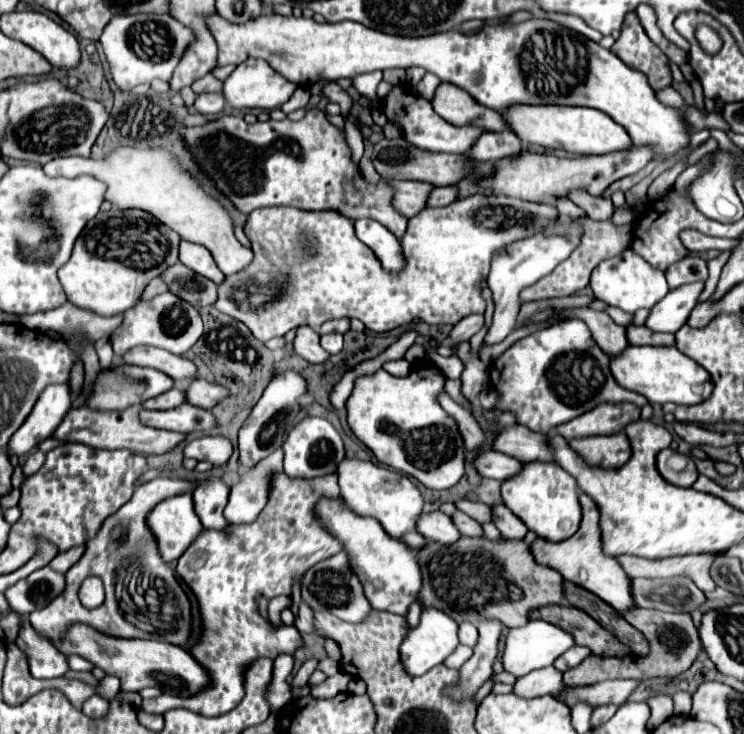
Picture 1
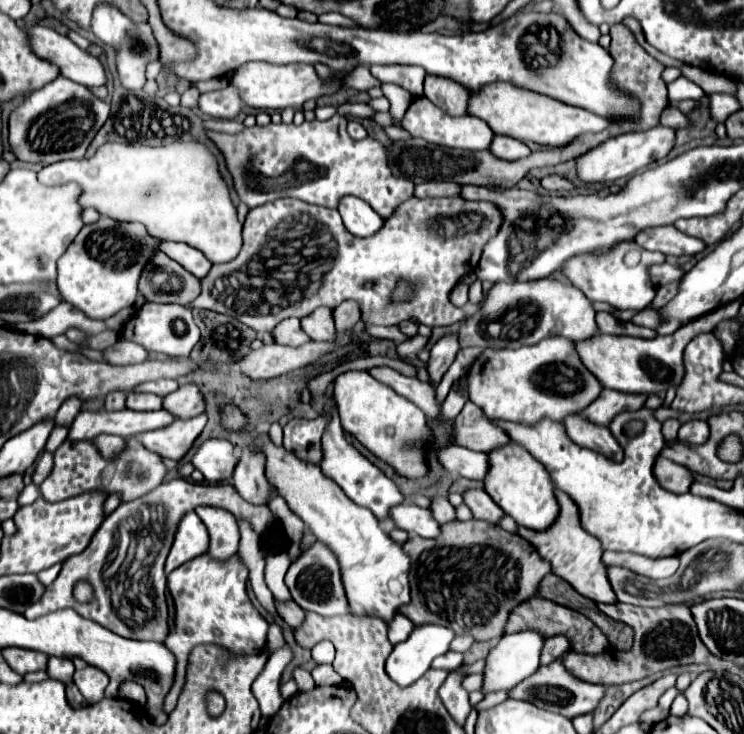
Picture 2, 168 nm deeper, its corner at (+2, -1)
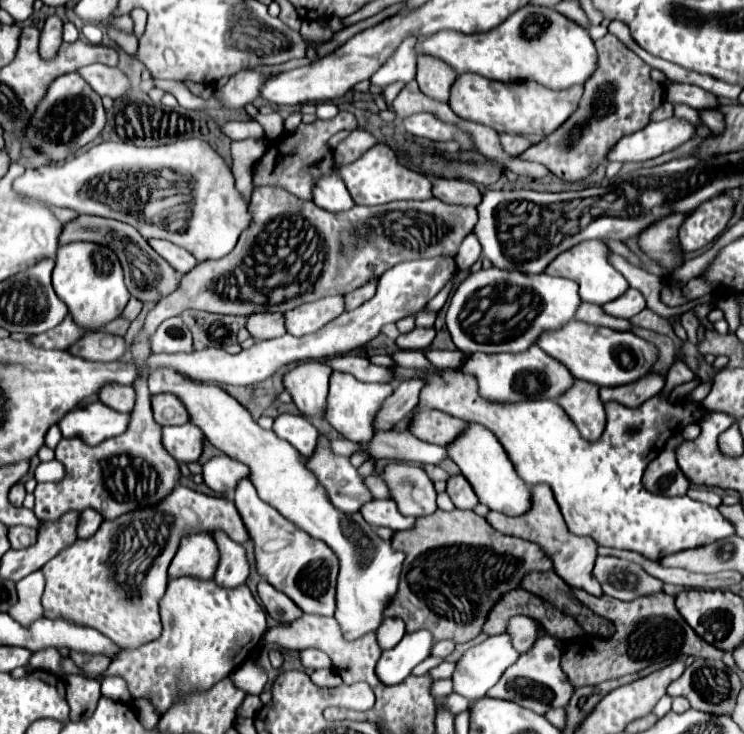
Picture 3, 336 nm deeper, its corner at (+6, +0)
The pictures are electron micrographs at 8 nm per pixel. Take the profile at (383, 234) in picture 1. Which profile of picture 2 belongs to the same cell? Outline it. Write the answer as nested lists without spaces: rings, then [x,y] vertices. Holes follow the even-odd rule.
[[[345,196],[339,202],[339,214],[343,218],[345,228],[359,238],[367,238],[373,236],[381,230],[381,226],[385,224],[385,220],[381,216],[377,216],[377,212],[373,212],[373,208],[369,208],[369,204],[353,198],[353,196]]]

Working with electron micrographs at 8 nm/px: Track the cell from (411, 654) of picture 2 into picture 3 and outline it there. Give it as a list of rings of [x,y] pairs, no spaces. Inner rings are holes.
[[[429,631],[407,633],[393,649],[381,653],[377,661],[377,675],[385,685],[397,685],[411,675],[411,669],[429,657],[433,637]]]

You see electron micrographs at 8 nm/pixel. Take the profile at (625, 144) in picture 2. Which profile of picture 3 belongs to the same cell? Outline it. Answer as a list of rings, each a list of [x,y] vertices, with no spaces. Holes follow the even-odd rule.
[[[669,117],[649,123],[645,129],[623,137],[607,155],[609,161],[647,161],[661,153],[673,151],[695,137],[695,125],[687,119]]]

